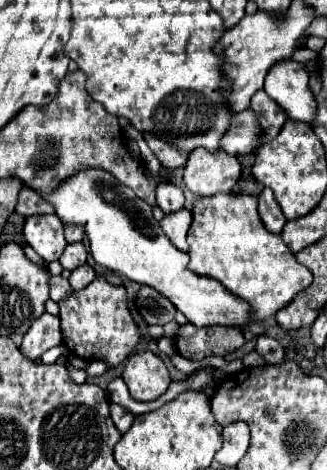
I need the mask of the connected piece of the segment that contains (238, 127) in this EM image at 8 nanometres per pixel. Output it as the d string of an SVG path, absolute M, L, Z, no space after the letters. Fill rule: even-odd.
M249 108L245 112L237 112L231 130L223 136L223 150L227 154L253 154L263 142L263 128L255 118L255 112Z

